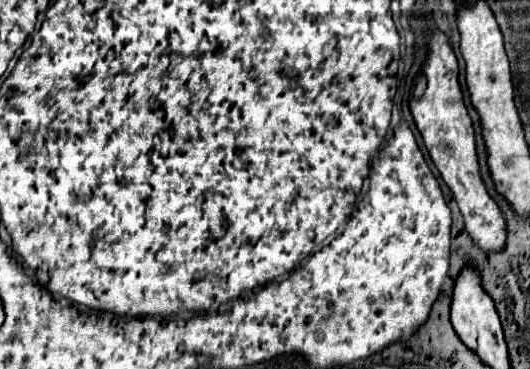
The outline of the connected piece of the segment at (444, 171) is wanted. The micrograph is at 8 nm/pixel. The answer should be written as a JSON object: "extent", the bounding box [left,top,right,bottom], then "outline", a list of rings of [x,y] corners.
{"extent":[409,30,507,252],"outline":[[[431,30],[429,48],[431,48],[431,54],[423,68],[429,84],[427,84],[425,94],[419,100],[409,102],[411,114],[425,140],[427,152],[435,168],[439,170],[443,182],[449,186],[449,190],[453,192],[453,198],[457,200],[457,206],[463,214],[467,234],[471,236],[471,240],[475,240],[475,244],[483,252],[499,252],[501,248],[505,248],[507,224],[505,224],[505,216],[499,204],[491,198],[479,174],[475,128],[473,128],[473,120],[469,118],[467,106],[463,102],[463,90],[459,86],[457,58],[451,50],[449,40],[439,30]]]}

